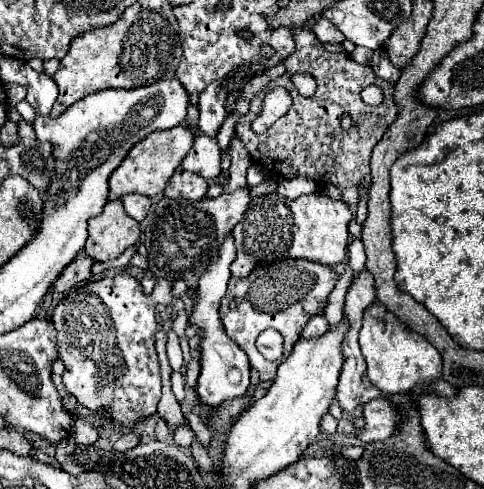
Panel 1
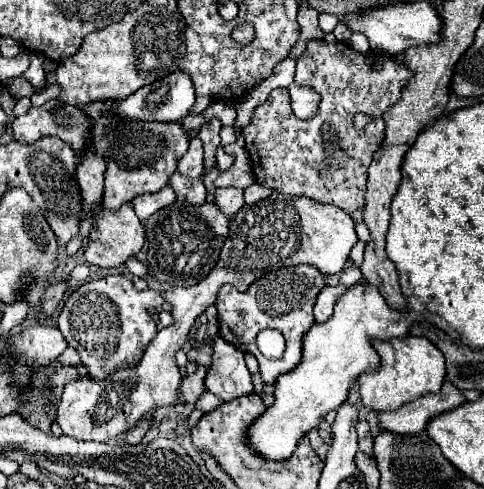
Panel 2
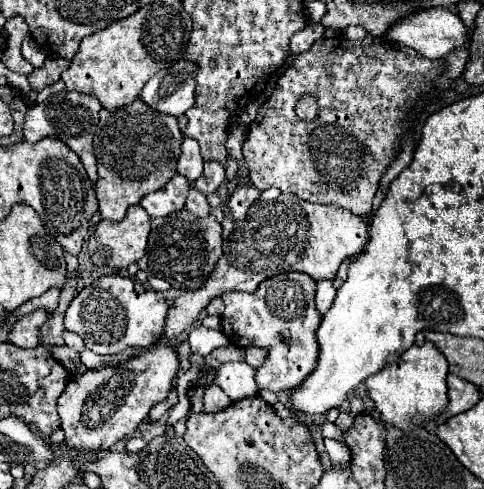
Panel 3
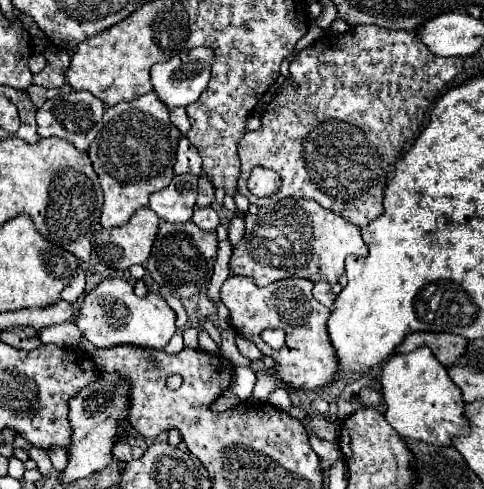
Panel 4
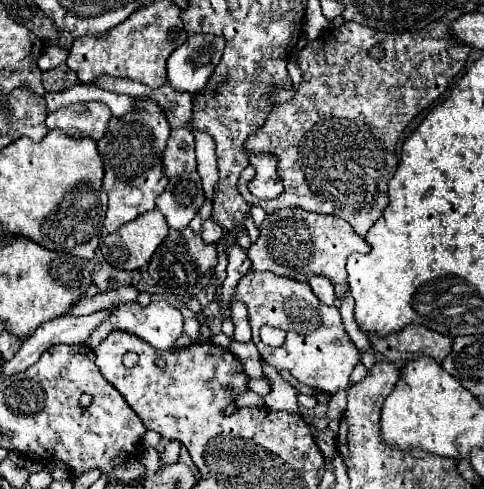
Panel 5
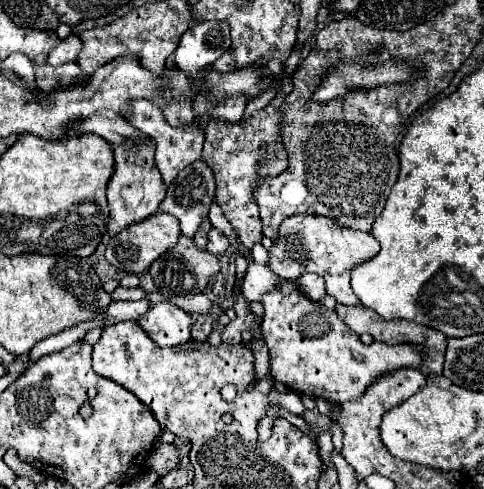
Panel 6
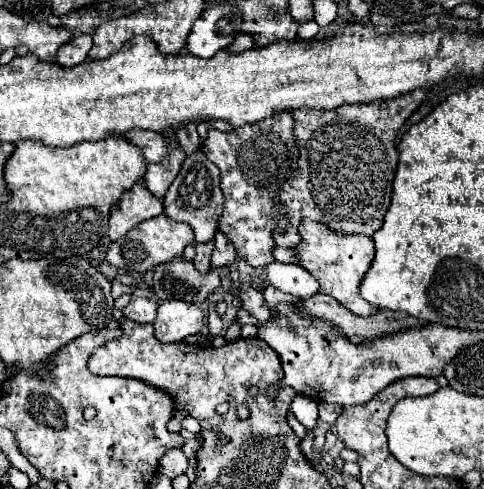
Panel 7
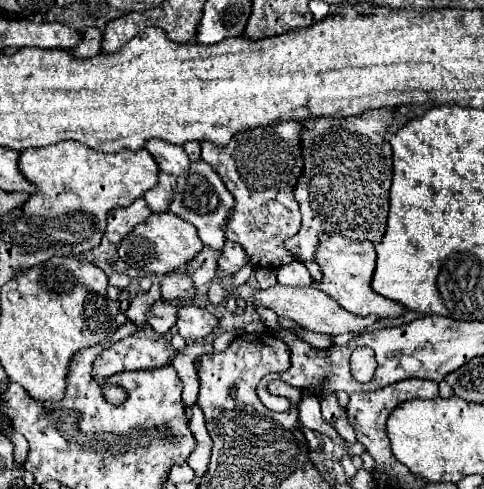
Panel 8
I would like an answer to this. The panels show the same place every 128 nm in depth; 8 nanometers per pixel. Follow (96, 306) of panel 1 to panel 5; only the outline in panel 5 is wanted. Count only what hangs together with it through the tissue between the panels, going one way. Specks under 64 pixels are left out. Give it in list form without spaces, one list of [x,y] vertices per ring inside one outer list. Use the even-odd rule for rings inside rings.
[[[162,300],[160,302],[150,302],[146,308],[142,308],[138,302],[136,304],[120,304],[116,308],[116,312],[104,324],[100,324],[100,328],[96,332],[92,332],[92,336],[86,340],[86,344],[90,348],[94,348],[96,344],[100,344],[100,340],[104,340],[104,336],[108,336],[108,332],[112,328],[120,328],[120,330],[128,330],[128,332],[140,336],[142,340],[146,340],[148,344],[152,344],[158,350],[168,350],[182,336],[182,332],[184,332],[182,326],[184,326],[182,312],[168,302],[162,302]]]

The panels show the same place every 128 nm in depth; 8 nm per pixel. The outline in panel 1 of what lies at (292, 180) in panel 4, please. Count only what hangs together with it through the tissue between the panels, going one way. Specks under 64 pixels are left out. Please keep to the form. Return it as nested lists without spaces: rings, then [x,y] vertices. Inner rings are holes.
[[[304,28],[296,30],[296,50],[292,52],[292,56],[288,56],[288,60],[284,60],[284,66],[286,66],[286,72],[274,82],[270,82],[260,94],[254,96],[254,100],[250,102],[250,112],[244,118],[240,118],[240,122],[236,124],[236,132],[240,140],[250,152],[252,162],[264,166],[268,172],[288,180],[296,176],[304,176],[314,180],[318,186],[334,186],[342,192],[340,202],[348,206],[358,204],[362,192],[368,190],[370,186],[368,176],[370,176],[372,148],[378,144],[386,126],[392,124],[398,112],[392,98],[394,82],[378,78],[372,66],[356,64],[346,52],[334,54],[324,50],[318,38]],[[294,74],[310,74],[316,80],[316,94],[310,98],[304,98],[302,94],[298,94],[292,82]],[[370,84],[378,84],[384,90],[382,106],[370,108],[362,102],[360,92]],[[278,86],[290,92],[292,96],[290,110],[284,116],[280,116],[264,134],[252,132],[250,124],[262,112],[260,102],[270,90]],[[342,116],[352,116],[358,122],[358,126],[352,130],[342,130],[340,128]]]

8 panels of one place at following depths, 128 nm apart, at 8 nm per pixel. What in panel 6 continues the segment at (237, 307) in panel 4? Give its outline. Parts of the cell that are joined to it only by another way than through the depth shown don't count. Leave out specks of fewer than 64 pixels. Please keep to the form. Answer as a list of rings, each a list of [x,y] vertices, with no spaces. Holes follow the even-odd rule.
[[[282,282],[264,294],[264,316],[262,316],[262,336],[270,352],[270,366],[272,374],[278,382],[282,382],[292,392],[322,398],[332,404],[344,404],[350,400],[360,400],[368,386],[372,386],[378,378],[382,378],[388,372],[394,372],[398,368],[420,368],[424,356],[422,348],[414,348],[412,344],[384,344],[384,342],[372,342],[370,346],[362,344],[360,338],[336,316],[334,310],[320,308],[312,300],[308,300],[292,282]]]

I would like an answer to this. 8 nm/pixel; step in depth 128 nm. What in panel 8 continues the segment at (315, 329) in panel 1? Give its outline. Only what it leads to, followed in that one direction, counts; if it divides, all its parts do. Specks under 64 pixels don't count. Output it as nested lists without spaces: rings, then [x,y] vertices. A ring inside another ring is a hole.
[[[294,260],[292,264],[286,264],[284,268],[278,268],[276,276],[278,276],[278,282],[284,286],[310,286],[312,284],[310,272],[298,260]]]

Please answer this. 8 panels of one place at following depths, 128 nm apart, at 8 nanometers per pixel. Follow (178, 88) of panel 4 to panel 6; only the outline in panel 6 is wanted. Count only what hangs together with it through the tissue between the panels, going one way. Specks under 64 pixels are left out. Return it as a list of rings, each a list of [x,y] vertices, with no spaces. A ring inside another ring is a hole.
[[[196,22],[180,38],[180,46],[174,52],[174,62],[190,76],[196,76],[200,68],[212,66],[230,48],[230,44],[230,28],[226,22]]]

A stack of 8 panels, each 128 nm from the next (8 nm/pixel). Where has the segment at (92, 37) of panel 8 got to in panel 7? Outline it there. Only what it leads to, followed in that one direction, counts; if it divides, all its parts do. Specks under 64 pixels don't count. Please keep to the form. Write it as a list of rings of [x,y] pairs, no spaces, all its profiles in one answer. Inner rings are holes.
[[[82,34],[82,36],[74,36],[68,44],[64,44],[64,48],[60,48],[60,52],[56,54],[56,62],[60,66],[76,66],[88,60],[88,52],[92,48],[92,36],[90,34]]]

